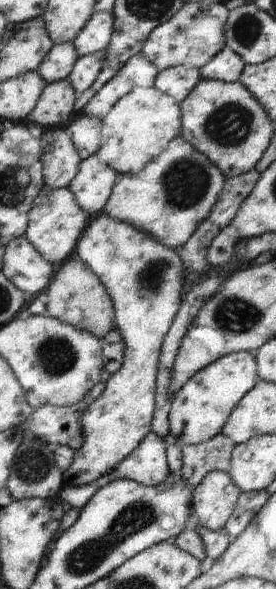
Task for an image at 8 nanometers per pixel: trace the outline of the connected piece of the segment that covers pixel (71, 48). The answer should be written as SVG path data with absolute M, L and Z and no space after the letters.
M73 42L55 44L45 55L45 59L36 69L36 72L47 83L67 80L77 58L78 55Z

